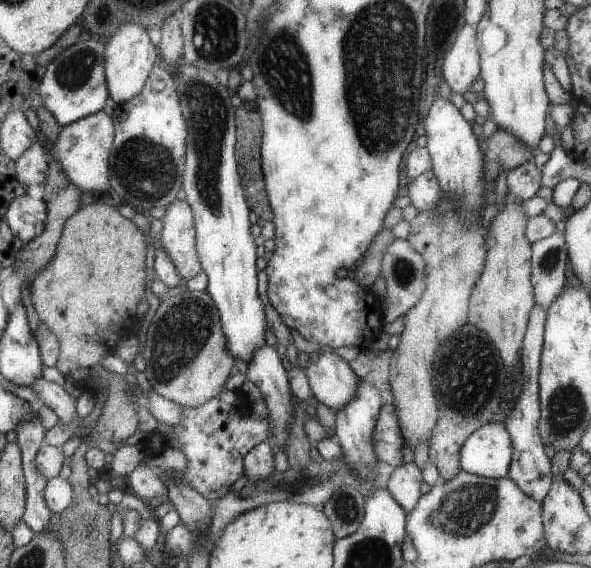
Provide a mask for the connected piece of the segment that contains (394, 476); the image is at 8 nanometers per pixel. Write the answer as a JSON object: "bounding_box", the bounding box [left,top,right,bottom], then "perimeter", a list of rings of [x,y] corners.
{"bounding_box":[386,462,422,511],"perimeter":[[[413,462],[400,464],[391,471],[386,489],[404,511],[411,511],[422,495],[419,492],[421,482],[420,470]]]}

